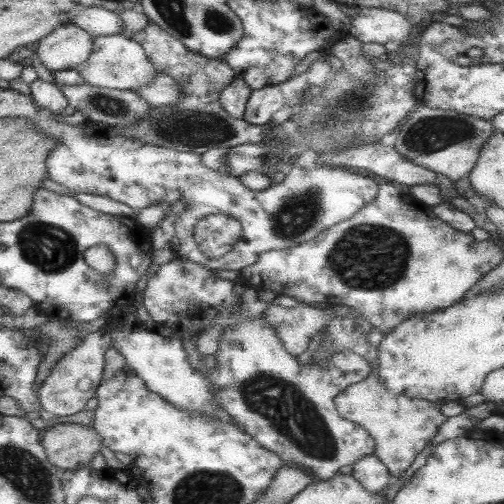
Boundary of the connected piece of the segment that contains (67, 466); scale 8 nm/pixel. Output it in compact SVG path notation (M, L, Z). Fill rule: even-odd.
M58 423L46 428L40 443L49 464L65 474L85 467L103 447L93 427L74 423Z

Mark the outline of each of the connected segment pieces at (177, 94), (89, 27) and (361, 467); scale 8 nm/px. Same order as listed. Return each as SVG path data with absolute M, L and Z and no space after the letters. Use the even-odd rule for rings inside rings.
M155 72L155 76L151 78L151 82L139 86L135 93L143 100L147 101L151 107L153 106L169 106L173 104L177 98L181 98L181 91L175 80L169 75Z
M77 7L69 15L69 23L88 32L92 37L121 34L123 24L117 14L99 7Z
M368 455L357 460L350 473L367 492L380 492L387 486L390 474L386 467L374 456Z

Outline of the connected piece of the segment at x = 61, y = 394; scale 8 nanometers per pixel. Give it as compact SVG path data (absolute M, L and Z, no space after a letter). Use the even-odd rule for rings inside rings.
M109 330L83 335L80 344L74 350L67 352L51 370L49 376L41 382L36 390L36 401L40 410L45 410L53 416L69 416L83 410L85 403L94 397L95 390L101 380L101 370L104 367L104 353L112 348Z

